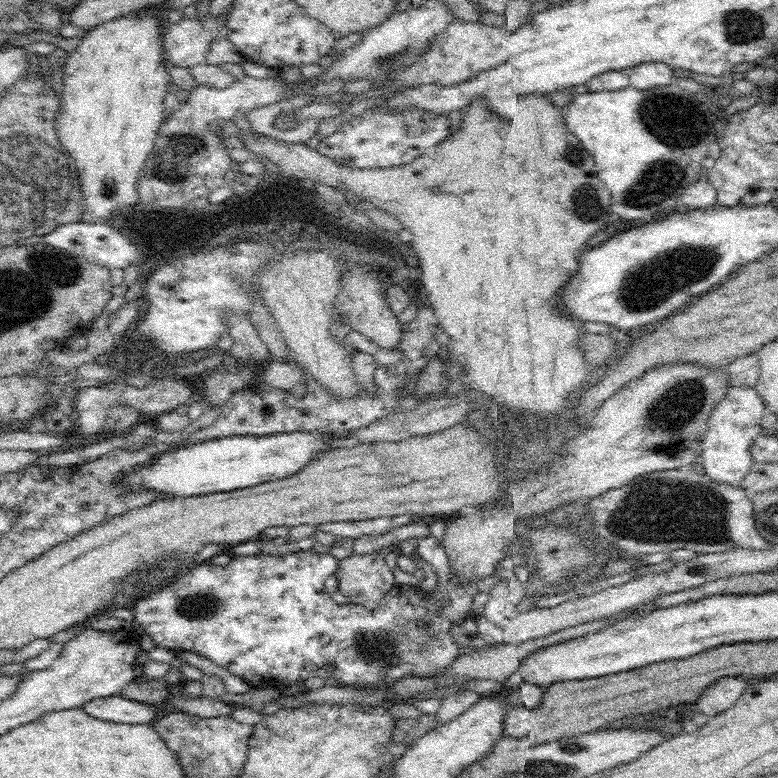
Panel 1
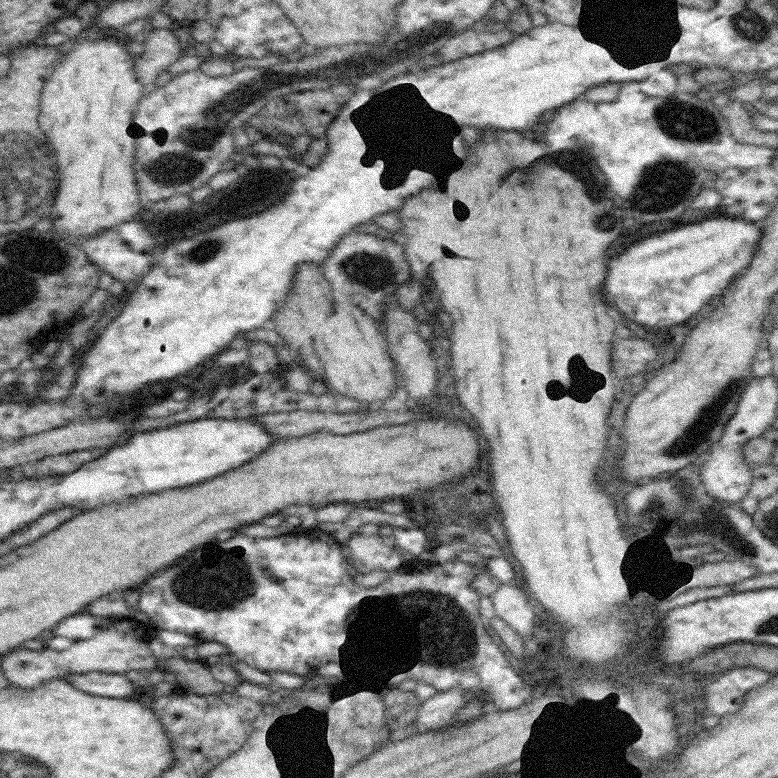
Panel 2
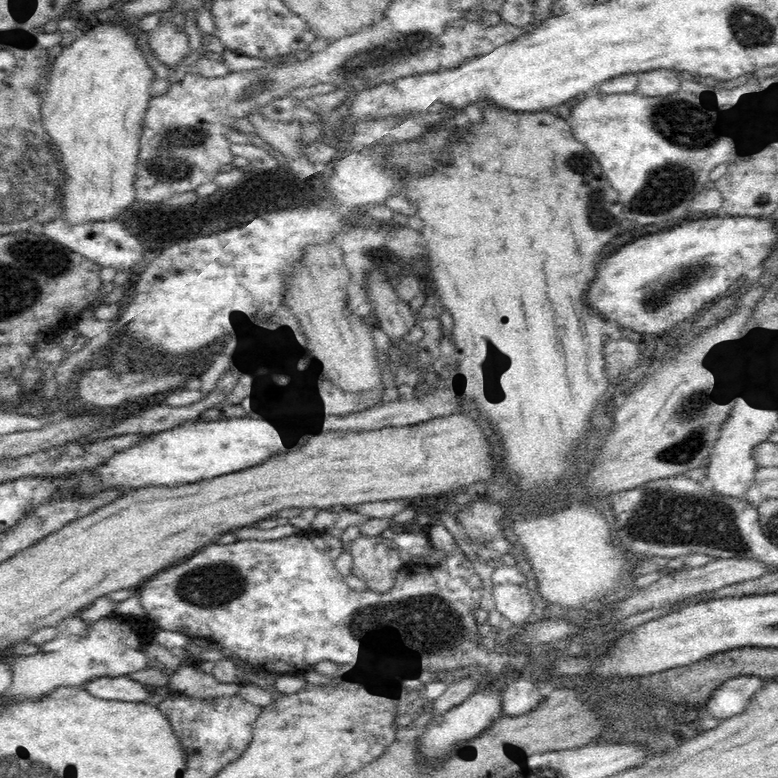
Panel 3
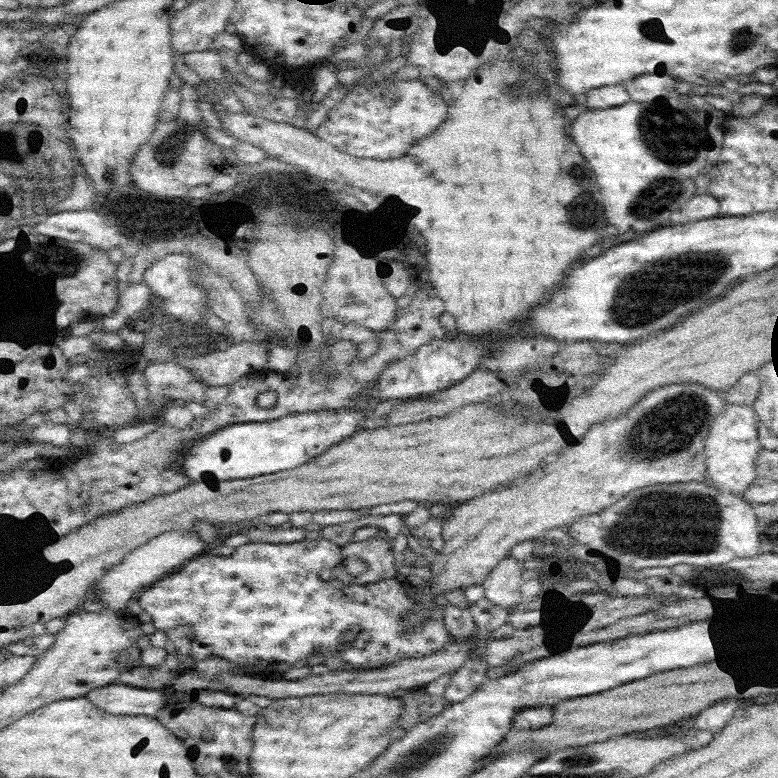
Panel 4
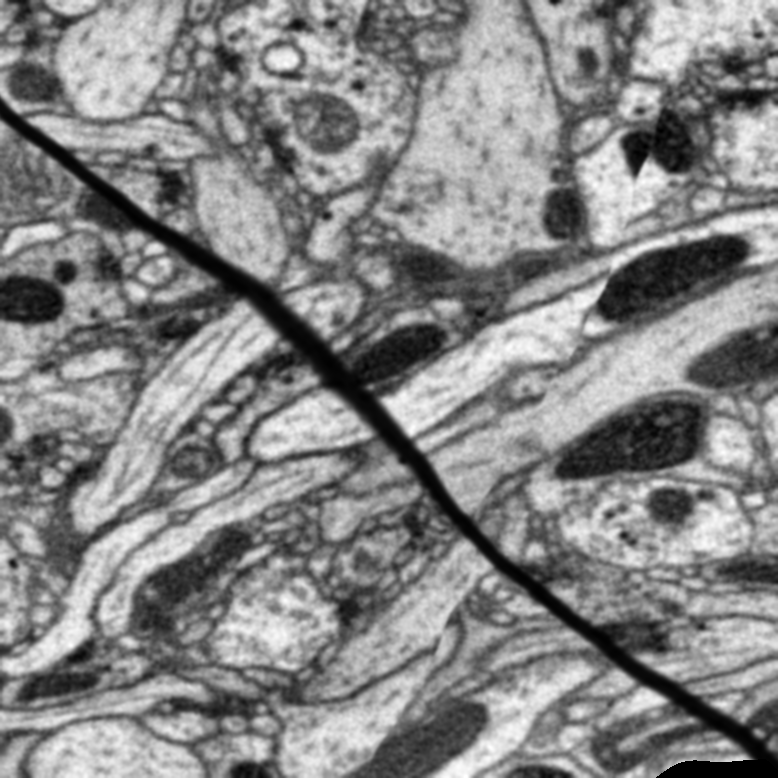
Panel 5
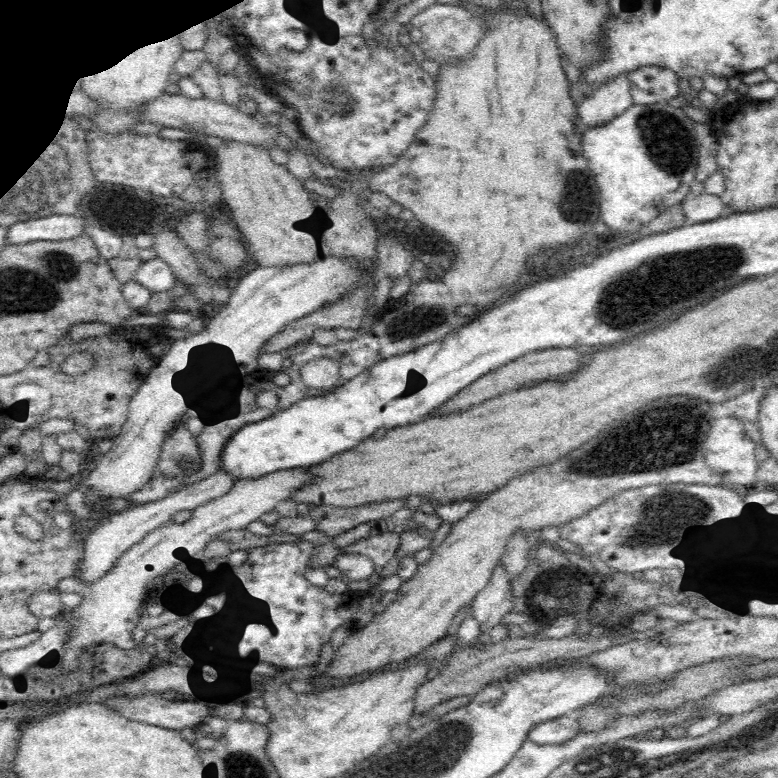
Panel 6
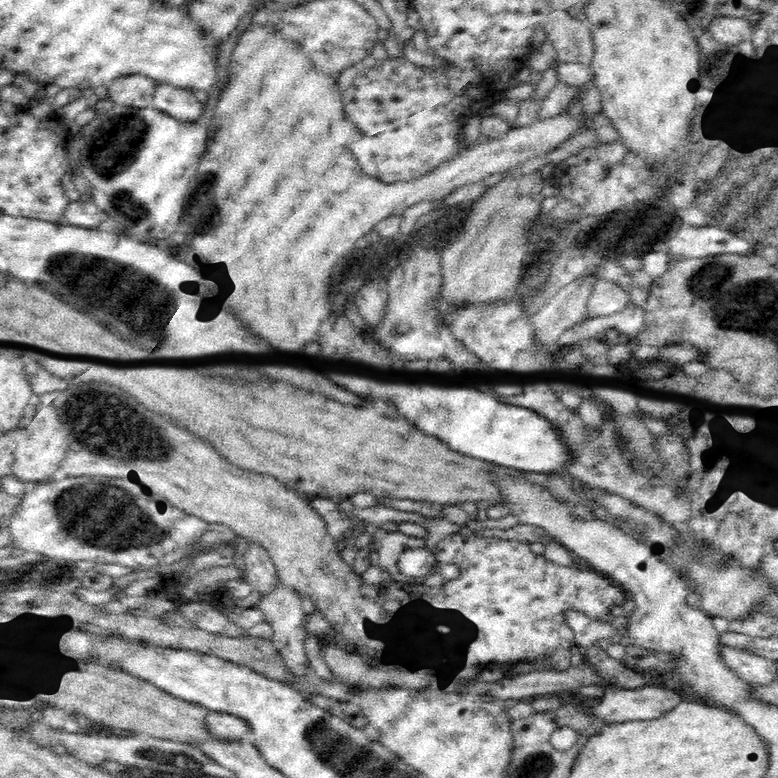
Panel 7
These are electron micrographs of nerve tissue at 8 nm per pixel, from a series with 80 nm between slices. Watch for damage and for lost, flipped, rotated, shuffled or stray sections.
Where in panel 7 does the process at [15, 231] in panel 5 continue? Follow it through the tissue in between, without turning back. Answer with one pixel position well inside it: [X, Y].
[703, 241]

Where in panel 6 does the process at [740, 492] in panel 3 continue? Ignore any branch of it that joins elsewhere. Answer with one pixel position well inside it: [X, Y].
[729, 451]

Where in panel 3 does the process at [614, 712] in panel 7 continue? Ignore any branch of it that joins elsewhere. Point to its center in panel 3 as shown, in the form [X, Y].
[115, 688]

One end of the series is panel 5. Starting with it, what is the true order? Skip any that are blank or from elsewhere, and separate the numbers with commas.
5, 6, 7, 4, 1, 3, 2

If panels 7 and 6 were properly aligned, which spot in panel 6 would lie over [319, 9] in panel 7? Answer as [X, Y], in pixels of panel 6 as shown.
[466, 12]

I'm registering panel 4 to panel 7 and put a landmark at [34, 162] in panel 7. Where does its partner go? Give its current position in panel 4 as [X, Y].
[749, 154]

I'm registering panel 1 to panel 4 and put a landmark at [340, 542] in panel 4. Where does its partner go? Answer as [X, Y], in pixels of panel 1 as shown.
[340, 554]

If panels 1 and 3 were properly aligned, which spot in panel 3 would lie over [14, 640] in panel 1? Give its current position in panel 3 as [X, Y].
[23, 622]

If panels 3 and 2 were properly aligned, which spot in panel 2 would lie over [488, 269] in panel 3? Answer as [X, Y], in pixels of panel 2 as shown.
[489, 268]

